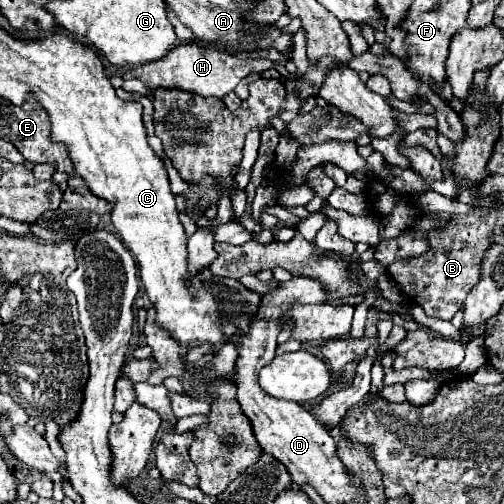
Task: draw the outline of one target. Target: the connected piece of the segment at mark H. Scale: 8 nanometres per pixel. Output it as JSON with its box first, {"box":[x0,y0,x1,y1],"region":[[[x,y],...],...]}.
{"box":[124,42,294,98],"region":[[[186,42],[186,44],[178,44],[174,46],[164,58],[154,60],[150,64],[144,64],[142,68],[130,70],[124,74],[124,78],[136,78],[136,74],[140,72],[140,80],[146,84],[148,90],[154,88],[180,88],[180,90],[190,90],[194,94],[200,96],[216,96],[216,98],[224,98],[226,94],[230,94],[238,82],[242,78],[246,78],[252,72],[264,72],[264,70],[278,70],[284,78],[294,78],[286,68],[282,68],[280,64],[274,64],[270,60],[240,60],[230,56],[226,50],[218,50],[214,46],[204,46],[198,42]]]}

